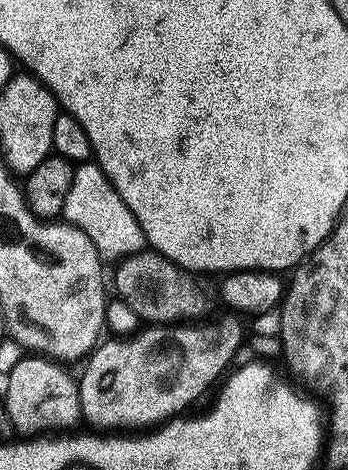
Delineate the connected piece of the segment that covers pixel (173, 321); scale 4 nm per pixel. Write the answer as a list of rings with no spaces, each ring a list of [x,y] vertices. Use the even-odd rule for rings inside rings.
[[[146,250],[129,256],[116,265],[117,273],[112,273],[111,284],[117,287],[116,295],[139,318],[149,326],[180,326],[195,324],[210,319],[209,300],[201,289],[196,275],[171,262],[166,256]]]

